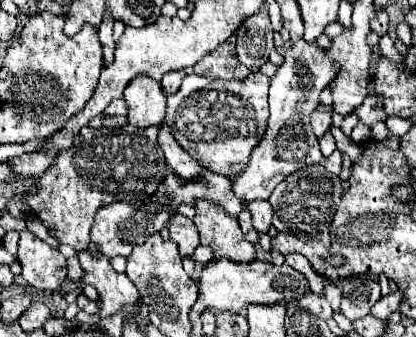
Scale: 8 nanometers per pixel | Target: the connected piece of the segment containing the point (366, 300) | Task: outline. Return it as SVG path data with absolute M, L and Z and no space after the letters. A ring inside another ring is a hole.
M368 275L350 277L342 285L340 313L350 321L362 319L370 313L372 305L380 299L380 285Z

